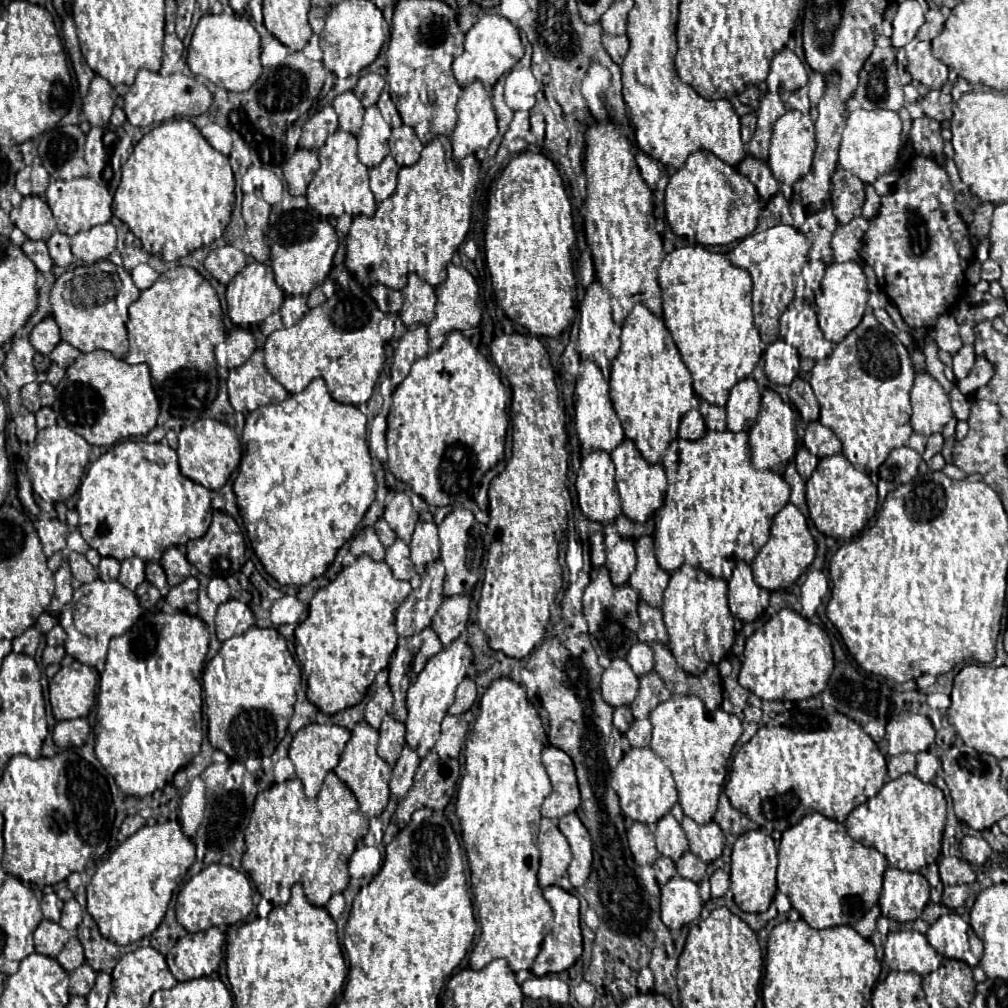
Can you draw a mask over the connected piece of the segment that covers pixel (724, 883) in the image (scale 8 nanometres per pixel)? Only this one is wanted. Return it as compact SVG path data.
M715 869L715 873L711 875L711 895L713 897L723 897L725 891L729 889L729 875L723 869Z

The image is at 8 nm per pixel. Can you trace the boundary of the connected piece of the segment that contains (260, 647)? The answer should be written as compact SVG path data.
M249 627L245 633L235 635L221 643L219 653L209 661L203 671L203 691L207 701L209 741L213 749L221 749L233 761L249 757L269 757L287 733L287 723L293 715L296 692L301 686L301 669L287 647L286 639L273 627Z

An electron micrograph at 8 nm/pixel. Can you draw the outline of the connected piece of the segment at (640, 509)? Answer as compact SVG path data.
M623 439L613 451L611 451L611 461L615 465L615 475L617 475L617 491L621 497L621 507L623 513L633 519L633 521L645 521L649 519L663 503L663 495L667 491L667 473L663 471L663 463L649 463L643 459L639 449L631 439Z

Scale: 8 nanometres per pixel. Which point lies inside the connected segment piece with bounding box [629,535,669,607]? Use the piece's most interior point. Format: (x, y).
(649, 579)

